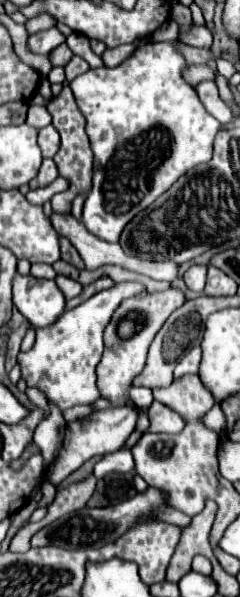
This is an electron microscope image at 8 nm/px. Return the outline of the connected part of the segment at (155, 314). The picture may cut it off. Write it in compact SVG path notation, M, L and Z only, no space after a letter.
M170 286L170 290L160 292L160 294L138 294L136 298L130 298L128 302L122 302L112 316L110 324L104 330L104 356L100 360L100 366L96 368L98 374L98 390L100 396L106 398L112 406L126 406L130 396L130 388L136 376L142 374L146 366L146 356L148 348L156 336L156 332L162 328L166 318L172 314L172 310L180 308L184 304L184 294L176 288Z

